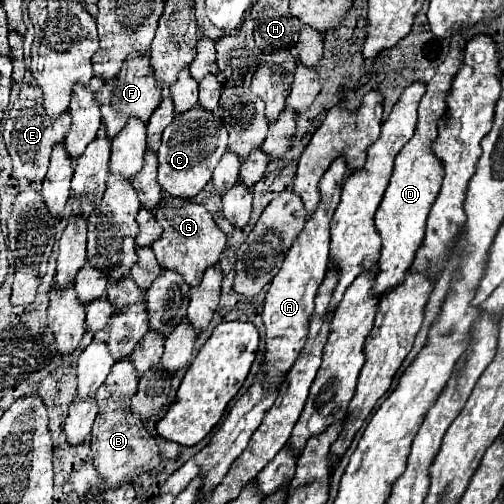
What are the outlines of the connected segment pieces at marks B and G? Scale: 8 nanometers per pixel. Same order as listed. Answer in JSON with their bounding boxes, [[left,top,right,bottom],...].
[[91,358,161,486],[151,200,225,286]]

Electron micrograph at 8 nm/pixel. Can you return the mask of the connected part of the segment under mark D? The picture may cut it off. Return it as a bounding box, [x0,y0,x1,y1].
[373,34,463,298]

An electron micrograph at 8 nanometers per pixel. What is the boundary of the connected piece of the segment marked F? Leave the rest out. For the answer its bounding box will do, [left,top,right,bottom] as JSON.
[97,52,163,138]

